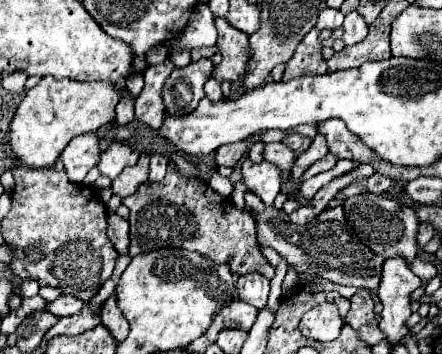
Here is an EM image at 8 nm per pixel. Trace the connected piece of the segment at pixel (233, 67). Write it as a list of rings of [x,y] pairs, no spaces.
[[[215,19],[215,27],[217,27],[217,47],[223,55],[221,63],[215,67],[213,77],[219,81],[241,81],[245,67],[247,67],[247,59],[249,59],[249,35],[241,33],[239,29],[233,29],[233,25],[229,25],[229,21],[225,19]]]

